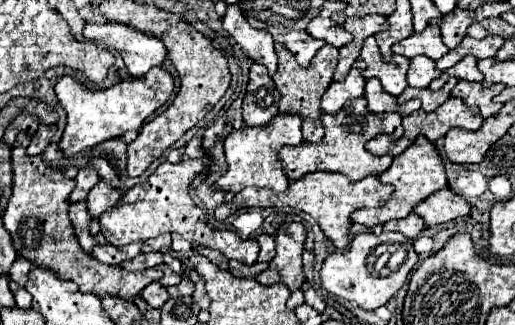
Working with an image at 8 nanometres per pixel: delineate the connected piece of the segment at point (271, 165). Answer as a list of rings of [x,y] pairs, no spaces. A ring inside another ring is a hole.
[[[275,115],[267,125],[259,127],[243,127],[233,131],[225,139],[225,159],[227,159],[227,173],[217,179],[213,189],[239,193],[245,187],[267,187],[273,191],[285,191],[289,179],[283,175],[279,163],[279,151],[285,145],[299,145],[303,143],[301,137],[301,117],[299,115]]]

